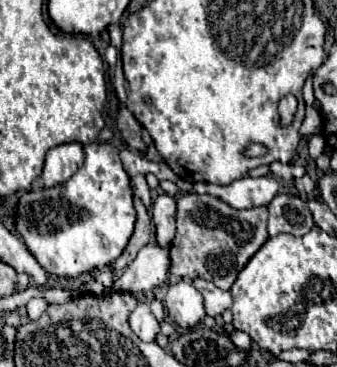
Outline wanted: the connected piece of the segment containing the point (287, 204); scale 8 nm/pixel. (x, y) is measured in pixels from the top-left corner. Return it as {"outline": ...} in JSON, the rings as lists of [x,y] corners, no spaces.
{"outline":[[[277,194],[269,204],[269,236],[281,232],[293,236],[305,236],[315,224],[311,224],[311,212],[305,202],[293,194]]]}

